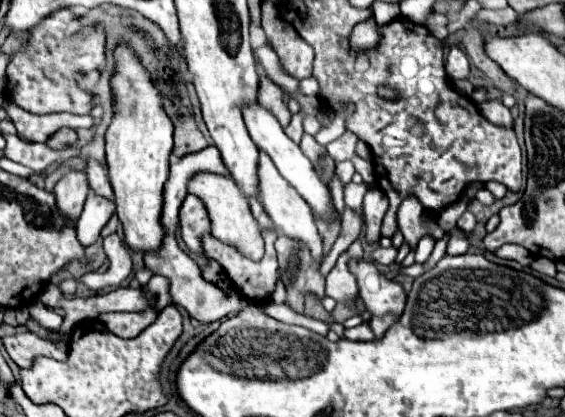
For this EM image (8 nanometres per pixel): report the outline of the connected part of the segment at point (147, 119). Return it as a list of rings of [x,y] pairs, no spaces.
[[[128,45],[114,49],[116,67],[110,77],[114,117],[106,129],[106,161],[110,185],[114,189],[116,215],[124,225],[126,243],[134,251],[156,251],[162,243],[162,187],[168,179],[168,159],[172,153],[174,125],[162,107],[162,95],[154,87],[150,73]]]

